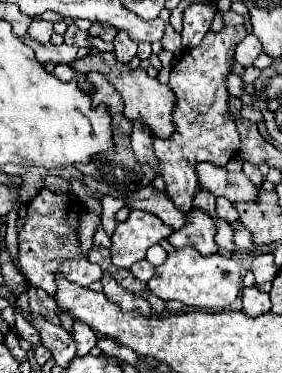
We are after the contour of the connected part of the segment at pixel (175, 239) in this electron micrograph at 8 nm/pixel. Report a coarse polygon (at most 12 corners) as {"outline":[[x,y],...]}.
{"outline":[[199,208],[185,214],[185,226],[167,238],[175,248],[193,246],[215,254],[217,228]]}

